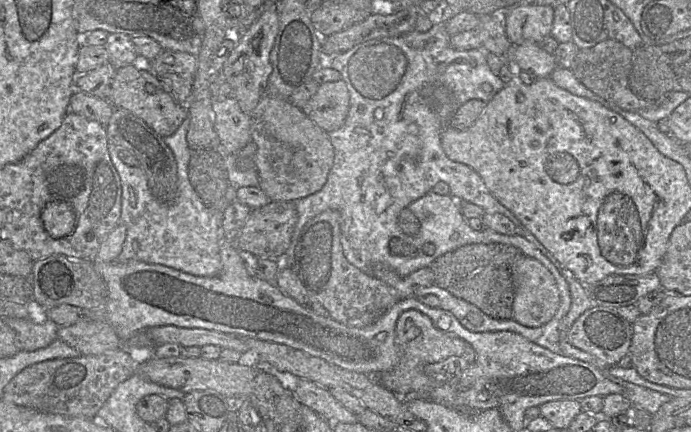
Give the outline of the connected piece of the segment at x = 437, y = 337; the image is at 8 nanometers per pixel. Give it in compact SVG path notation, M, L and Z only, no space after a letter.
M416 310L406 311L399 316L395 326L395 338L401 352L400 362L394 369L378 373L376 376L381 385L403 399L429 399L432 391L442 385L425 374L424 368L427 365L459 357L467 362L464 371L476 359L475 350L468 342L436 328L427 315Z

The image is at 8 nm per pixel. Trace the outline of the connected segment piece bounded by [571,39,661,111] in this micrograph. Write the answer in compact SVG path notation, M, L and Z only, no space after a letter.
M606 39L595 46L578 49L571 71L588 89L604 99L609 105L627 111L638 111L658 106L659 101L646 101L635 95L629 87L633 50L617 40Z

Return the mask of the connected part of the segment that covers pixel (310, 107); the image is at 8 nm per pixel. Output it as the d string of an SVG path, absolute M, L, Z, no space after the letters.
M343 80L320 84L302 109L318 126L330 133L345 122L350 108L350 94Z

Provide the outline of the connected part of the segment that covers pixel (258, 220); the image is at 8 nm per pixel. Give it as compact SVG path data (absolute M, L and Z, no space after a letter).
M270 202L251 211L238 238L238 249L279 261L287 252L298 220L295 202Z

